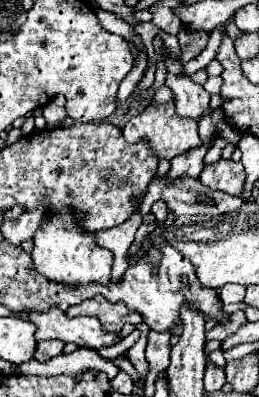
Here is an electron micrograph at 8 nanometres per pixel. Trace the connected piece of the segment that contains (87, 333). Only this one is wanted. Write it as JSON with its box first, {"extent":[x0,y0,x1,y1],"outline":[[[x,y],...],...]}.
{"extent":[26,307,118,349],"outline":[[[50,307],[48,311],[26,313],[28,321],[36,325],[34,337],[38,341],[60,339],[64,343],[76,343],[78,347],[100,349],[106,345],[114,345],[118,339],[118,333],[104,333],[98,319],[94,317],[68,317],[58,307]]]}

